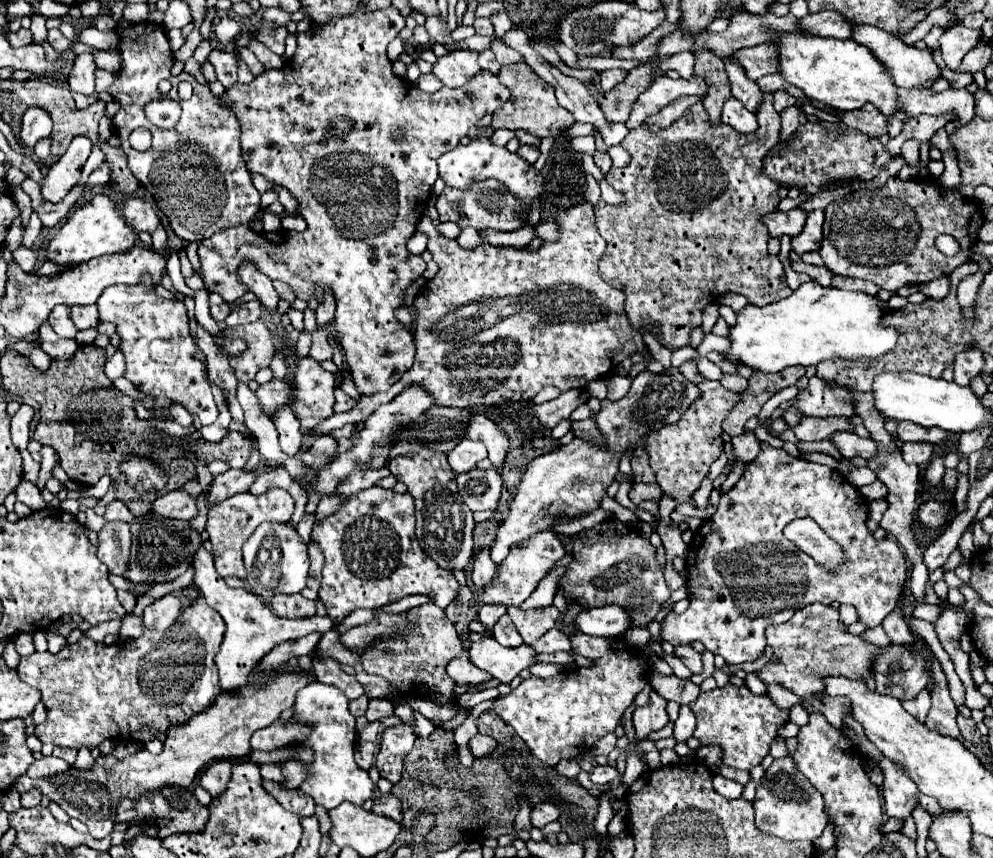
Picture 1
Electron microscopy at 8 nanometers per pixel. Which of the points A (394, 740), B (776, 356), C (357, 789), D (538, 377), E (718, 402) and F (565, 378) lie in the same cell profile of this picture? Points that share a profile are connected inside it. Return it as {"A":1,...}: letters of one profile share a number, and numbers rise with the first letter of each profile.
{"A":1,"B":2,"C":3,"D":4,"E":5,"F":4}

